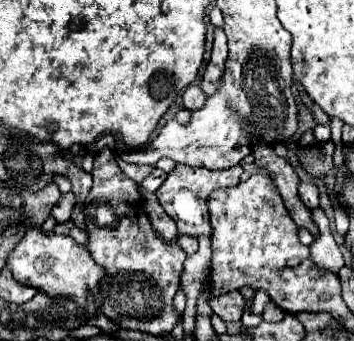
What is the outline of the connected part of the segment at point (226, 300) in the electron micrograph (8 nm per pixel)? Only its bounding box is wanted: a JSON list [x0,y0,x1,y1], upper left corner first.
[210,291,244,321]

